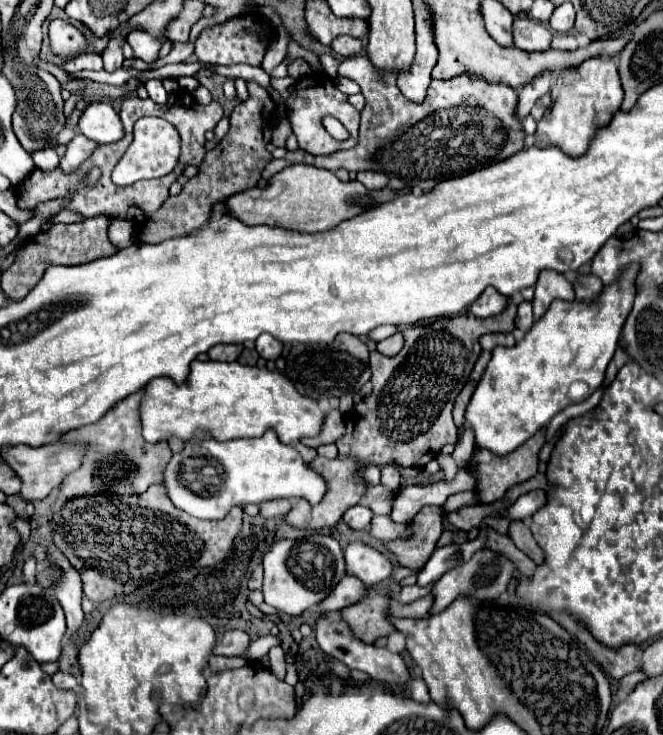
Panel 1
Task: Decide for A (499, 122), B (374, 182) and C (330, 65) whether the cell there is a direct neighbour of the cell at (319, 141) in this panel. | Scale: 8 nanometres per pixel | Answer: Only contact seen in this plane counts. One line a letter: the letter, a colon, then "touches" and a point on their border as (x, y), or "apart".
A: touches (343, 149)
B: apart
C: touches (327, 75)

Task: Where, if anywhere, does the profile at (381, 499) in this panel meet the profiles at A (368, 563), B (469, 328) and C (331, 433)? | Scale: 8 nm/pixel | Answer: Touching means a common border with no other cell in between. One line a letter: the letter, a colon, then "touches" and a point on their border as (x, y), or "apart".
A: apart
B: touches (363, 494)
C: apart

